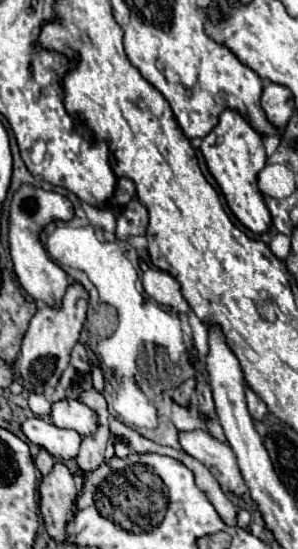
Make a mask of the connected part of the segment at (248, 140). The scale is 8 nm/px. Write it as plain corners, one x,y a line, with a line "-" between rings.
224,110
218,126
202,140
200,146
210,174
216,178
232,214
254,234
264,234
272,226
270,210
264,204
264,196
258,190
256,176
266,166
266,152
260,134
236,112

